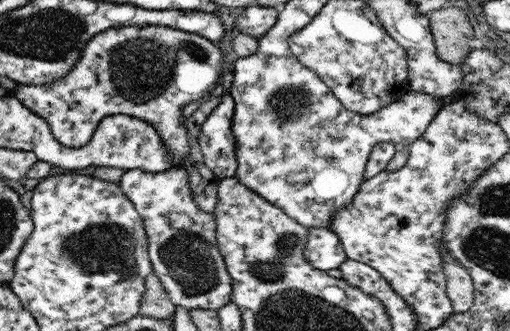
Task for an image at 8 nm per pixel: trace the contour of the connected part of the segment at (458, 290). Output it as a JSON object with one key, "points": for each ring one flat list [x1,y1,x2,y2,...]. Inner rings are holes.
{"points":[[442,263,446,275,446,295,451,301,453,313,467,312,474,305,474,288,470,274,460,265]]}

